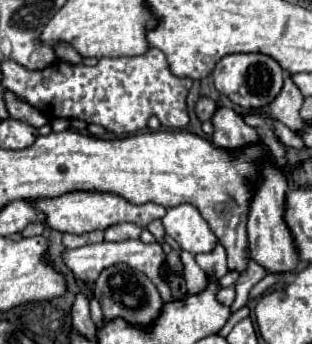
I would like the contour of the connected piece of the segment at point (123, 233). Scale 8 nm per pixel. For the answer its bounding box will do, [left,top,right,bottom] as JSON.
[104,224,142,242]

